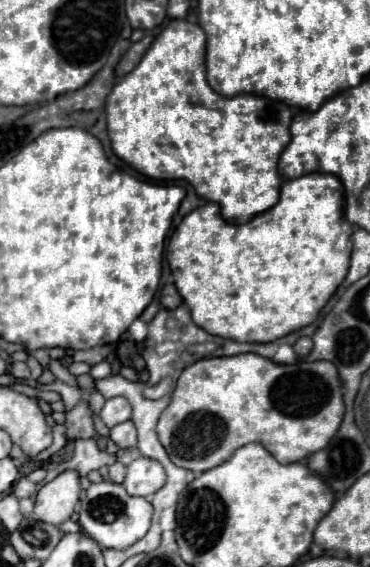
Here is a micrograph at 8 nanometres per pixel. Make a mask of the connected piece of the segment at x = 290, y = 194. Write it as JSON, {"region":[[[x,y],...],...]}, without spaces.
{"region":[[[312,172],[312,174],[304,174],[300,178],[294,178],[294,180],[284,180],[278,204],[272,206],[270,210],[262,212],[262,214],[256,214],[246,224],[228,224],[228,222],[224,222],[216,202],[206,202],[206,204],[194,208],[190,214],[186,214],[182,218],[182,222],[174,229],[174,234],[170,236],[168,250],[166,250],[166,260],[170,264],[178,292],[180,292],[180,296],[184,298],[184,302],[188,304],[188,308],[192,312],[192,320],[200,328],[204,328],[206,332],[222,336],[222,338],[230,338],[230,340],[236,340],[236,342],[274,342],[274,340],[278,340],[278,338],[282,338],[290,332],[310,324],[348,274],[350,252],[352,252],[352,224],[346,220],[342,204],[344,204],[344,196],[342,196],[340,180],[334,174]]]}

